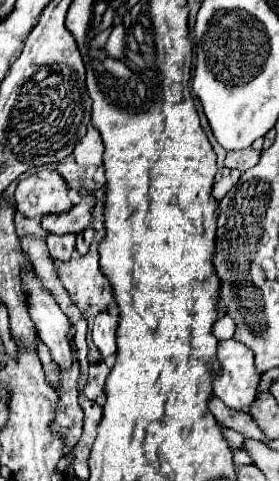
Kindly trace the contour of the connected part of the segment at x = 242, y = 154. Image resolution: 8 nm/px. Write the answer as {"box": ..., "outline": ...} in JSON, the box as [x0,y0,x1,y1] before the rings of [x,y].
{"box":[225,149,259,171],"outline":[[[241,149],[241,151],[229,151],[225,157],[225,167],[227,169],[241,169],[247,171],[259,161],[259,151],[253,149]]]}

